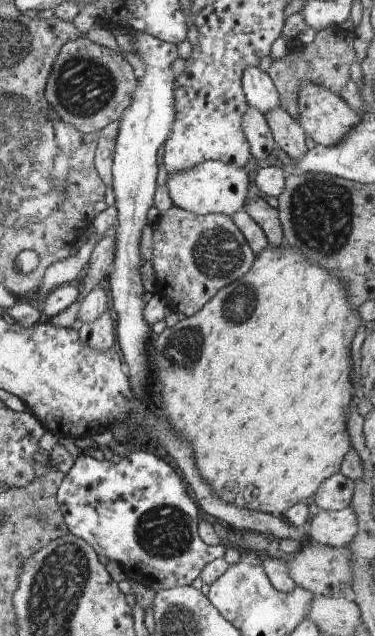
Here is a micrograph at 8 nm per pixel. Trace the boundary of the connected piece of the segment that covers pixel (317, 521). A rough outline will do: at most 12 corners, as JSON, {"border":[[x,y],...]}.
{"border":[[347,506],[314,511],[309,540],[347,547],[357,533],[357,516]]}

